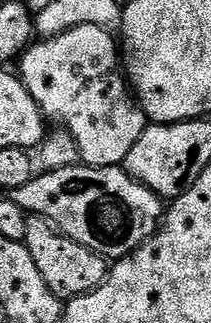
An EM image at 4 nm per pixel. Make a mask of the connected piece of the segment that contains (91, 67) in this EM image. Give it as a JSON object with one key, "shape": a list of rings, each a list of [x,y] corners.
{"shape":[[[100,25],[74,27],[57,37],[37,40],[19,58],[18,76],[49,122],[68,130],[78,143],[81,162],[94,167],[123,166],[130,147],[150,122],[125,74],[118,41]]]}

